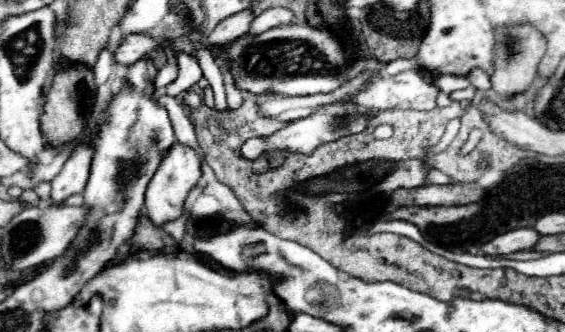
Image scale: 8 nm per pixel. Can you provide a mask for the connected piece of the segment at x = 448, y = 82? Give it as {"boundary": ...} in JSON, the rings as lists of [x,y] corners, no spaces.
{"boundary":[[[436,76],[434,78],[434,86],[438,86],[442,92],[450,94],[454,90],[460,90],[460,88],[466,88],[470,82],[466,76]]]}

